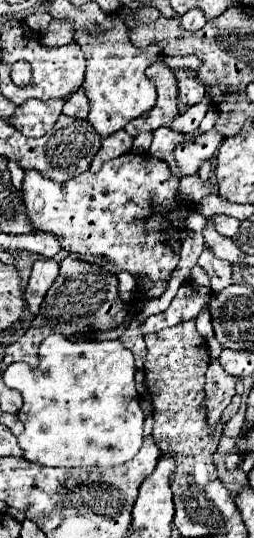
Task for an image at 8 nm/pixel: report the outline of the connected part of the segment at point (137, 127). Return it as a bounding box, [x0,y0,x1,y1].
[125,61,179,137]

